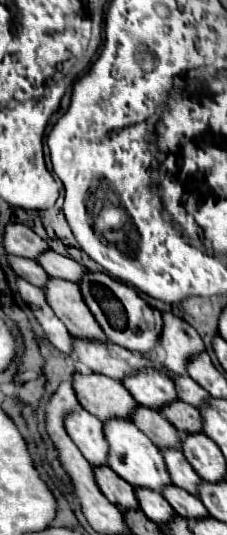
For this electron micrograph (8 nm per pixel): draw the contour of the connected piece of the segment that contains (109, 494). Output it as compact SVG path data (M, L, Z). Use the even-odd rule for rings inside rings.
M94 468L98 474L98 486L102 486L102 492L110 502L114 502L120 510L138 510L138 498L134 486L130 486L126 480L122 480L114 470L110 468Z

